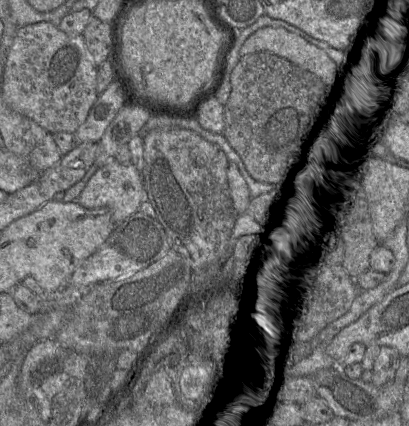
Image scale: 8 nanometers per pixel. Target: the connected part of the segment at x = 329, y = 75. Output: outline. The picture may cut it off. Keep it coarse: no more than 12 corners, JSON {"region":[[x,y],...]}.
{"region":[[283,27],[261,28],[240,58],[270,52],[316,75],[339,93],[339,73],[325,51]]}

